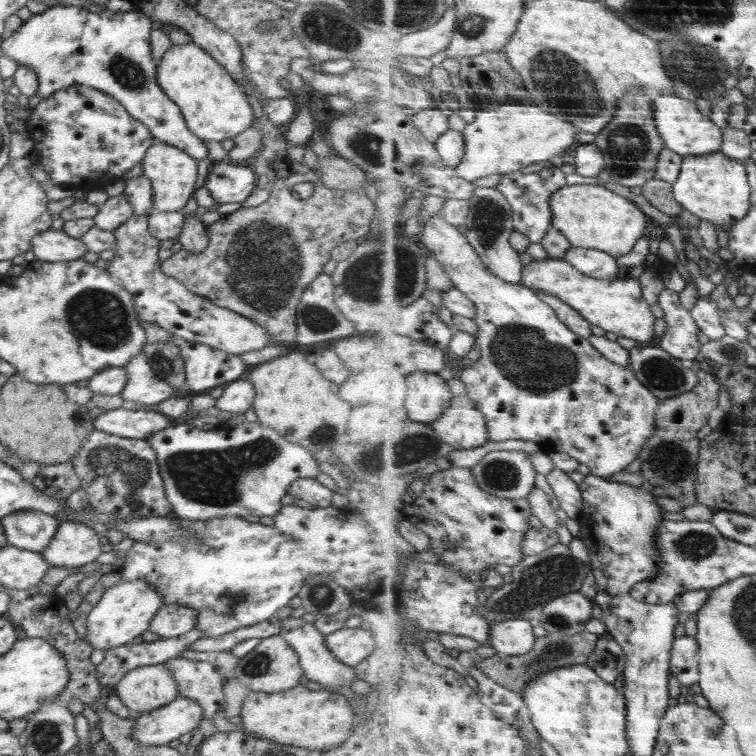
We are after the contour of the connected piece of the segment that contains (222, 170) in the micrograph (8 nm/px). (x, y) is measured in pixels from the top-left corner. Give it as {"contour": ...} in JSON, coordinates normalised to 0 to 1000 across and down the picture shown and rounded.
{"contour":[[[303,214],[280,216],[270,243],[287,267],[287,272],[302,267],[323,267],[340,249],[337,228],[331,221]]]}

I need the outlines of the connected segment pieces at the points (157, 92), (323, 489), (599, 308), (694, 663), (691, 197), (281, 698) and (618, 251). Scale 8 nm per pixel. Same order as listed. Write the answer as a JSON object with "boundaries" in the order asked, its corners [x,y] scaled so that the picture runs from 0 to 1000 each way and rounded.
{"boundaries":[[[[69,7],[61,13],[42,19],[19,41],[7,45],[3,52],[3,69],[24,87],[34,87],[46,95],[52,108],[49,124],[69,127],[71,122],[106,111],[138,122],[156,135],[167,147],[198,172],[204,183],[220,188],[254,206],[261,214],[280,212],[282,200],[275,198],[271,188],[261,183],[245,164],[245,156],[229,132],[209,112],[206,93],[210,81],[201,74],[198,46],[206,32],[190,19],[190,13],[177,12],[169,16],[151,16],[138,12],[132,17],[116,15],[111,9]]],[[[398,632],[384,640],[380,652],[388,656],[386,667],[399,672],[417,673],[437,671],[442,651],[417,632]]],[[[747,343],[706,345],[694,352],[690,377],[712,385],[722,385],[743,394],[746,399],[767,411],[783,429],[802,438],[817,440],[844,452],[868,447],[870,421],[862,413],[862,403],[852,396],[852,378],[845,369],[792,369],[778,365]]],[[[922,841],[896,844],[890,858],[889,894],[907,911],[927,903],[926,865],[927,853]]],[[[954,200],[931,206],[907,208],[899,237],[893,242],[893,262],[905,275],[929,291],[955,299],[960,306],[992,283],[996,254],[985,214],[962,206]]],[[[401,906],[373,915],[331,914],[320,930],[320,962],[327,970],[376,987],[435,992],[454,984],[464,971],[470,943],[444,913],[410,913]]],[[[772,242],[751,246],[731,262],[733,296],[759,327],[790,328],[815,341],[839,331],[844,317],[854,313],[857,286],[836,265],[804,251],[794,243]]]]}

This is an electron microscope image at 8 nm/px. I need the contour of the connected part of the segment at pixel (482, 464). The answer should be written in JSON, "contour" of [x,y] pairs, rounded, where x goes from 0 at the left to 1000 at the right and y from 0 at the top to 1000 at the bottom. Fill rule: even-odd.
{"contour":[[[659,595],[632,611],[626,626],[643,649],[664,659],[689,660],[708,647],[713,622],[698,598]]]}

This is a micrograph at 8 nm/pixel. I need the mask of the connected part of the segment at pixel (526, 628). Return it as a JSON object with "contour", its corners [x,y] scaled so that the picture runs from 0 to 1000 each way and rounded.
{"contour":[[[684,817],[652,828],[648,853],[665,866],[688,868],[705,861],[710,848],[704,823]]]}

